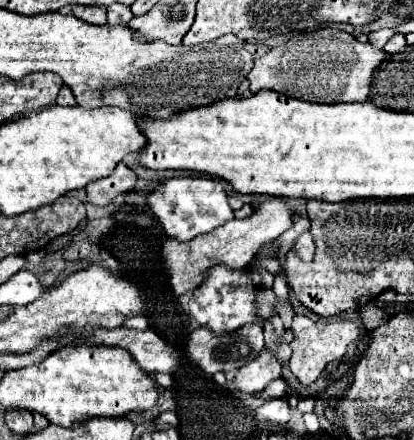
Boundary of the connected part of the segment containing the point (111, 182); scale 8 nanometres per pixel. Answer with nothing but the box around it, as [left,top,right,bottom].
[87,163,137,205]

